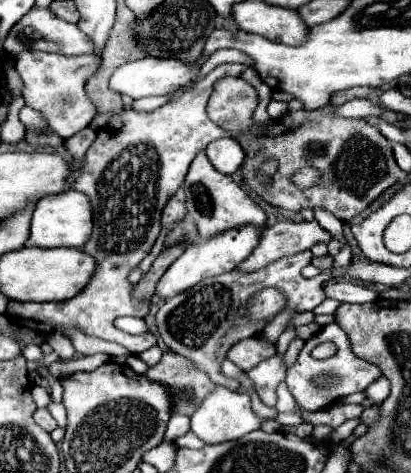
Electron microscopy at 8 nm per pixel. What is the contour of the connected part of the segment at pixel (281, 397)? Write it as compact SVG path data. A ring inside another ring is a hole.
M284 381L278 385L276 411L280 411L280 413L298 413L298 411L300 411L298 405L296 405L296 401L294 401L294 397L292 397L292 393L288 391L288 387L286 387Z

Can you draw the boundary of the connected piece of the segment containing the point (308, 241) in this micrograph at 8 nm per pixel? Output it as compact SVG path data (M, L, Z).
M280 221L272 227L264 227L260 233L258 245L254 251L236 267L242 273L252 273L262 267L268 267L272 261L278 261L288 255L312 249L316 243L328 243L330 237L316 221Z

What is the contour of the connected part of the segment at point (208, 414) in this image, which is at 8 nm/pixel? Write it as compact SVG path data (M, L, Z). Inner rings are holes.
M216 387L200 405L200 409L196 409L196 413L192 415L192 433L196 437L200 437L206 445L216 445L216 443L226 443L226 441L236 441L240 437L244 437L250 431L260 429L260 425L266 419L258 417L252 411L250 405L250 397L246 393L236 393L224 387Z

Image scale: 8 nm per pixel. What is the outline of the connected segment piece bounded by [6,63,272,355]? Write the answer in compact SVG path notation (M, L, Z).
M224 63L212 69L204 79L194 83L178 101L166 103L150 113L126 111L120 113L120 125L106 127L98 133L98 139L90 145L82 175L74 181L72 189L82 191L90 197L94 209L94 233L90 241L82 247L88 255L96 259L96 273L88 287L74 299L64 303L16 303L10 301L6 315L36 333L50 335L54 331L64 333L64 329L78 327L86 335L116 341L130 349L134 355L156 345L156 335L150 331L142 335L130 335L112 325L120 315L144 317L148 313L148 301L136 301L132 297L134 285L128 283L128 273L150 253L158 233L160 215L172 193L184 183L192 159L206 149L206 145L220 137L236 137L234 133L218 127L206 115L206 103L214 91L214 83L222 77L238 77L250 83L258 93L258 107L252 113L254 127L266 127L270 115L266 107L272 99L272 89L258 77L254 67L240 63Z

